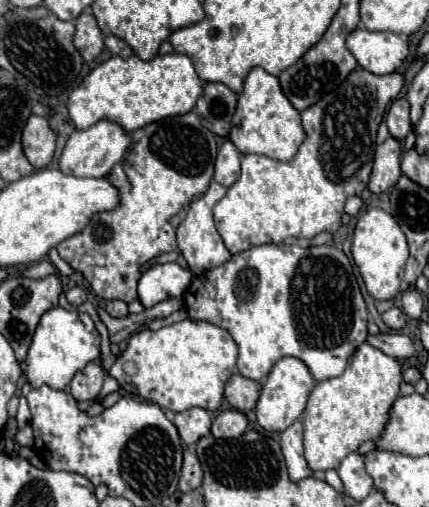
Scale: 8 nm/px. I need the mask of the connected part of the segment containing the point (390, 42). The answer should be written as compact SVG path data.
M356 28L346 38L346 48L358 60L358 66L372 74L392 74L408 56L408 44L394 32L368 32L366 28Z

